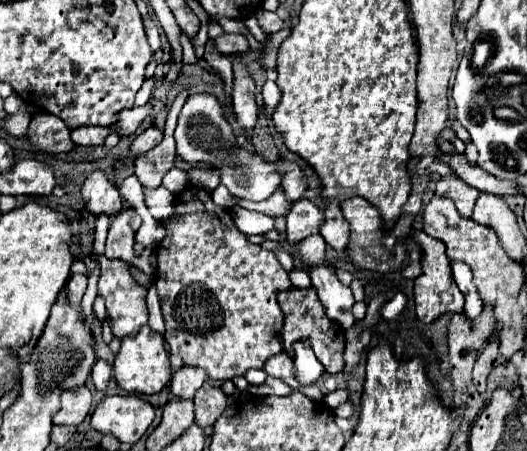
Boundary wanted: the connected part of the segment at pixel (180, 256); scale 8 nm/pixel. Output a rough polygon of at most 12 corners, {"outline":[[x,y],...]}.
{"outline":[[190,187],[162,221],[170,353],[212,381],[282,353],[274,251]]}

